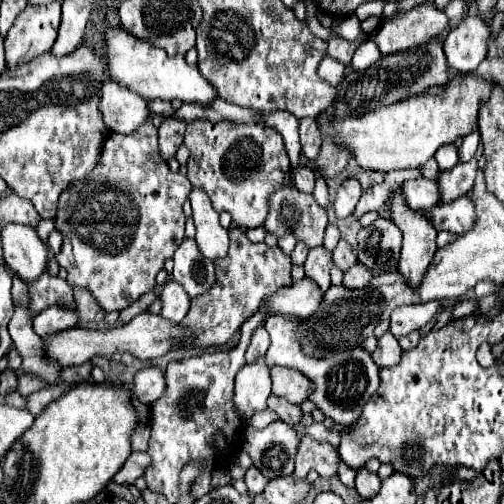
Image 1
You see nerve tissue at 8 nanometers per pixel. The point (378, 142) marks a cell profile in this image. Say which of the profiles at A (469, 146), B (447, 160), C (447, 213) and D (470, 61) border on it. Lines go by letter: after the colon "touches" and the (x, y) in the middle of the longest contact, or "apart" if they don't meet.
A: touches (468, 134)
B: touches (441, 146)
C: apart
D: touches (463, 73)

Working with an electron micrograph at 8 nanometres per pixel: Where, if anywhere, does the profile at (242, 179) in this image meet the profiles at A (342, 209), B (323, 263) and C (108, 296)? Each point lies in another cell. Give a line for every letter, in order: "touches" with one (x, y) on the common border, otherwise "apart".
A: apart
B: apart
C: touches (189, 181)

